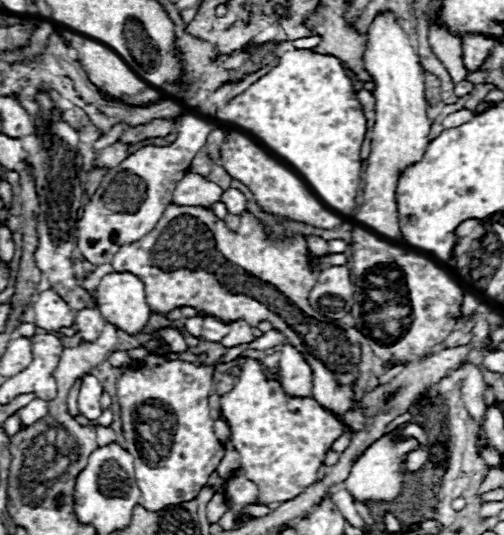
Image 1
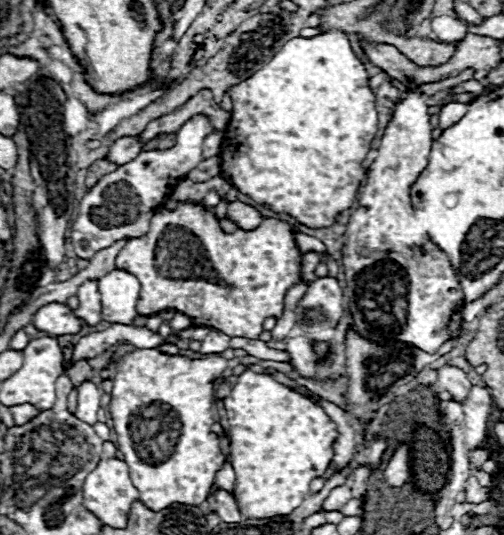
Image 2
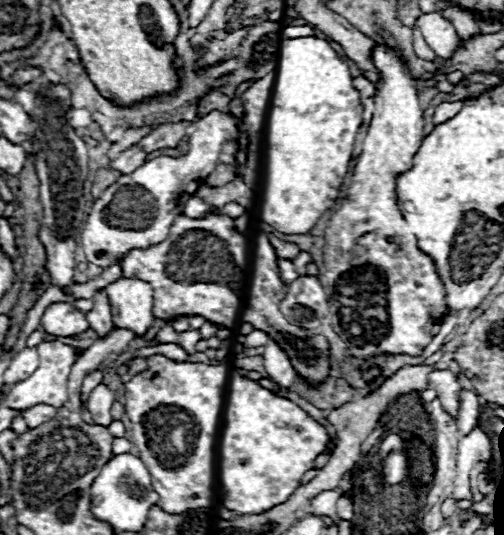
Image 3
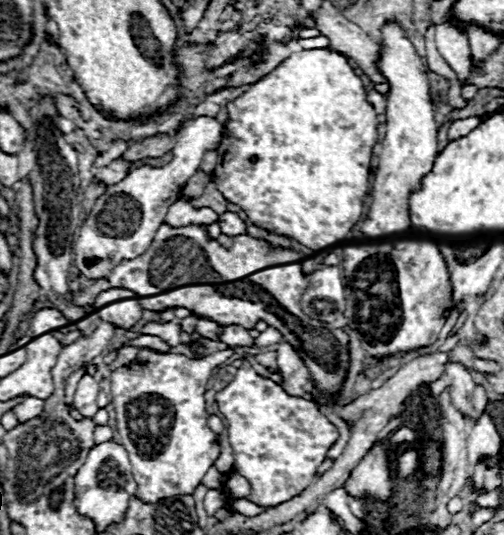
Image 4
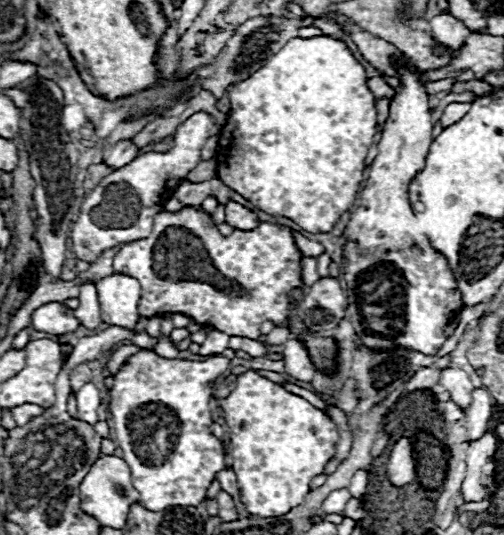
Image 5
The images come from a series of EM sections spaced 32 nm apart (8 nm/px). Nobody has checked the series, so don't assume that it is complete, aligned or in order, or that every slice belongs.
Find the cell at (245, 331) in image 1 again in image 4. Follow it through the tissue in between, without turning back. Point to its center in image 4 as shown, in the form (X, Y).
(235, 335)

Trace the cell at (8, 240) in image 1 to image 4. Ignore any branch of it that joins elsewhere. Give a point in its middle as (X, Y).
(0, 245)

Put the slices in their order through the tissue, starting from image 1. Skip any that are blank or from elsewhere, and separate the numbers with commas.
1, 4, 3, 5, 2

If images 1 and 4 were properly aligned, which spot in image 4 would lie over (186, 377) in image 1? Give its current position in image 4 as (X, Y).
(181, 373)

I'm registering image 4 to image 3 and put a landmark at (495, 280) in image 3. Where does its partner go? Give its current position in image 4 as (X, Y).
(499, 256)

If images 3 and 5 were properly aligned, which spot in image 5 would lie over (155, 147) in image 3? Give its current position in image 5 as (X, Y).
(141, 146)

